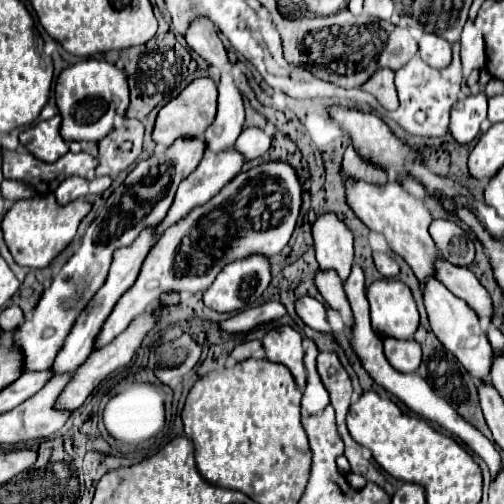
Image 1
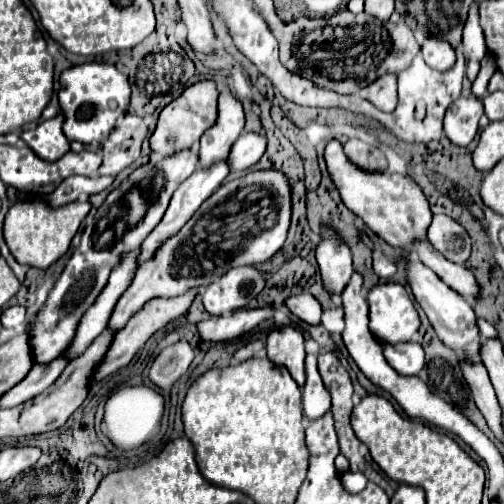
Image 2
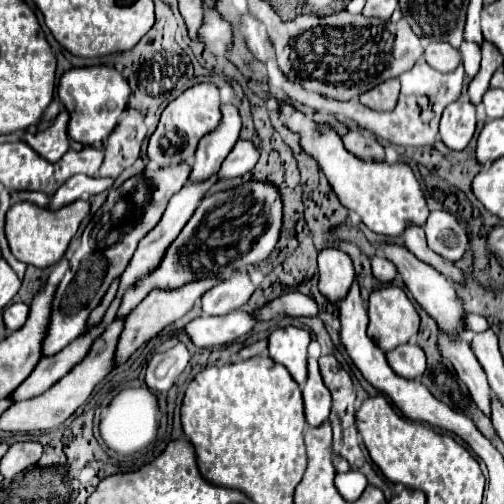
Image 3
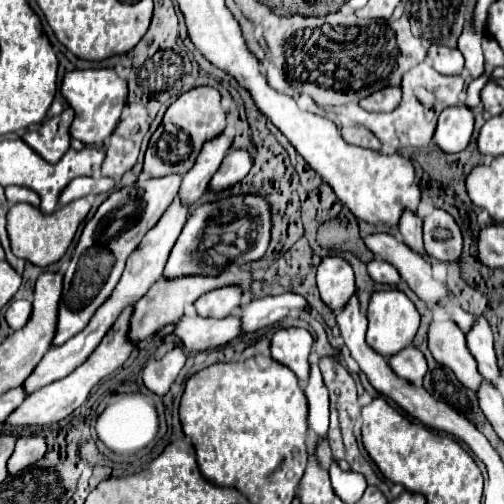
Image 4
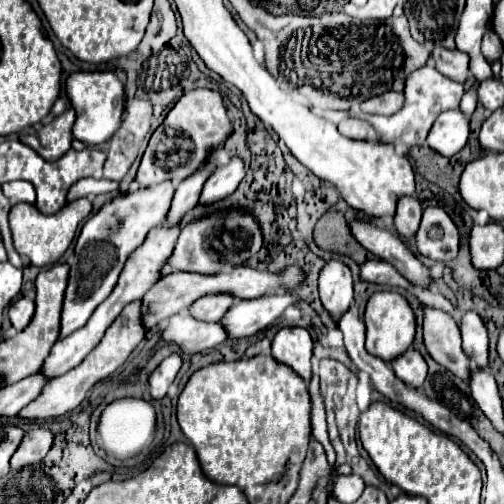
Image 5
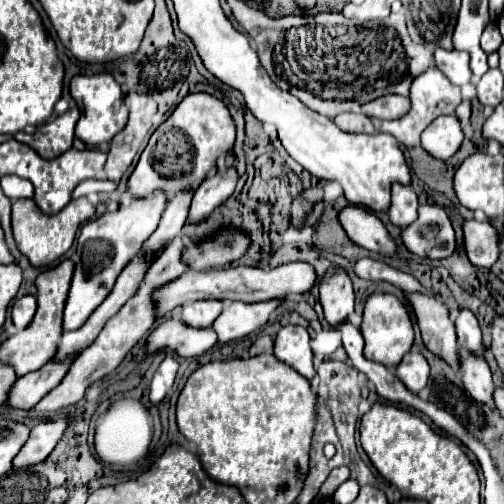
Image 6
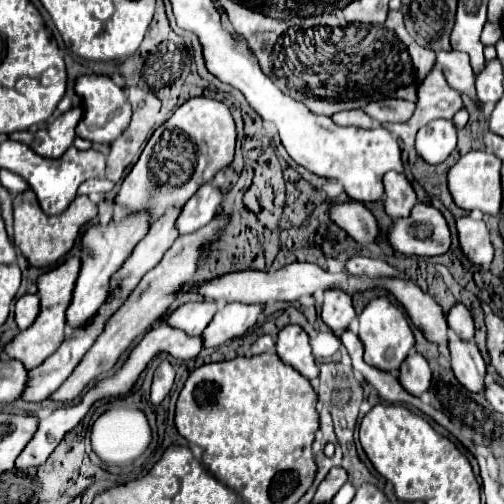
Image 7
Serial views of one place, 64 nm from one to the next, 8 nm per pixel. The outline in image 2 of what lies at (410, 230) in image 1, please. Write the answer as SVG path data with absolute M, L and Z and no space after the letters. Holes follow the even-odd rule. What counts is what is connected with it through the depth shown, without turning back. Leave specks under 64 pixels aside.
M330 140L324 148L324 162L334 186L340 192L342 202L352 210L356 216L364 220L364 224L386 240L390 246L410 248L416 238L426 236L426 228L432 220L432 212L428 206L426 196L422 194L420 186L408 174L390 174L390 172L370 172L362 170L350 162L344 154L342 144L338 140Z

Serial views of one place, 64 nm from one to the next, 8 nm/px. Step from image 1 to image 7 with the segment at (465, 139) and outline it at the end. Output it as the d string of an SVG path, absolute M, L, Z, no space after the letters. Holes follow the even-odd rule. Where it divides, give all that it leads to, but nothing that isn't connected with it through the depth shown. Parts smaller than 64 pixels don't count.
M432 120L420 128L414 148L426 164L442 164L456 148L456 128L452 120Z

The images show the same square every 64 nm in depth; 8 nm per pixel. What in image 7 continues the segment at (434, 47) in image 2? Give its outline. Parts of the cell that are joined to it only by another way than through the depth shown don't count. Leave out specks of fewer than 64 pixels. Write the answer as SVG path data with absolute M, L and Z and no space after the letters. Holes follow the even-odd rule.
M438 52L436 62L442 66L442 72L448 80L448 84L458 90L460 94L466 94L476 106L480 106L482 102L476 96L476 88L474 88L474 72L470 66L468 56L464 56L464 52Z

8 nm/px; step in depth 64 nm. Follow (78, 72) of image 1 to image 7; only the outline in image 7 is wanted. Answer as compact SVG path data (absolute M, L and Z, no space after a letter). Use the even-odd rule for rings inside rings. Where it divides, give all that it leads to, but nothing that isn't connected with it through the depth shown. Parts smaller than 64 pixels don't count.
M90 74L90 76L80 76L76 80L76 92L82 98L82 108L84 108L84 116L78 122L76 134L84 140L90 140L90 142L112 144L128 128L130 116L132 116L132 106L126 98L124 88L116 86L112 82L112 78L108 78L108 76Z

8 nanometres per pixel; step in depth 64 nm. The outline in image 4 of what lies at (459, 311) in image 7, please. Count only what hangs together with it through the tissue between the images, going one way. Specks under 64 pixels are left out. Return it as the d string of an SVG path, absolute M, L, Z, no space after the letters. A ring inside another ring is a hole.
M476 316L474 326L466 332L466 346L470 354L476 358L478 372L488 382L494 384L498 378L498 364L496 364L494 344L492 344L492 330L484 316Z

